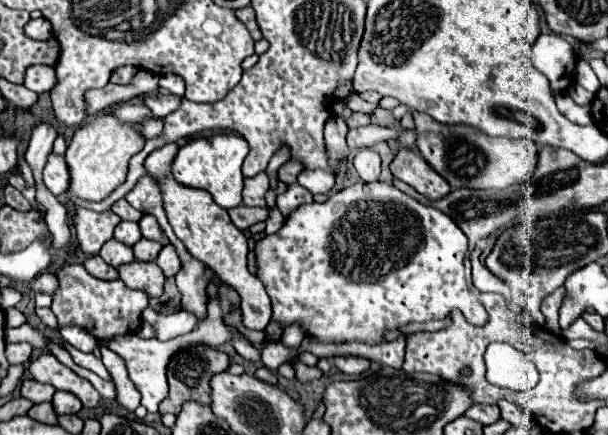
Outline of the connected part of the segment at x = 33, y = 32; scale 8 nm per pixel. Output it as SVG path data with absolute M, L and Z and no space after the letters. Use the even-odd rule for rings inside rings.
M40 17L38 19L32 19L28 25L26 25L26 35L32 37L32 39L50 39L52 37L52 25L48 19Z

